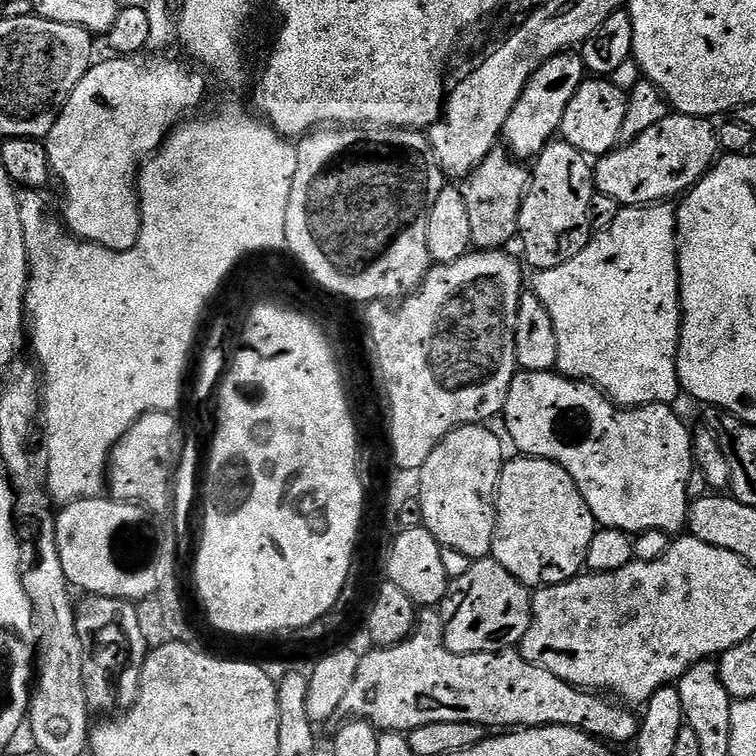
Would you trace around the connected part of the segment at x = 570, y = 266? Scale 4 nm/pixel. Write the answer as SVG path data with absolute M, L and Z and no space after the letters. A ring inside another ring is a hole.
M661 202L635 208L621 207L616 221L605 232L596 232L588 245L570 262L562 262L562 266L536 272L531 277L530 288L546 306L550 314L550 322L554 322L554 338L558 338L558 362L556 368L559 375L567 376L570 380L583 380L586 384L600 389L613 404L629 410L645 408L647 404L675 405L676 399L682 396L680 379L678 378L678 350L680 349L680 275L678 274L678 258L676 257L676 208L671 203Z

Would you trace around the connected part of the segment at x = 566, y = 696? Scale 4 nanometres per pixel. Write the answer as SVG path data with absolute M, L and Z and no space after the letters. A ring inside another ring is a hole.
M428 606L419 613L418 623L412 632L401 644L394 645L393 648L377 648L373 647L372 652L363 653L360 656L360 665L358 666L358 674L354 674L354 686L350 686L350 691L346 693L346 698L342 698L342 706L339 715L344 718L351 718L353 721L367 720L373 728L380 732L413 732L420 726L430 726L434 723L442 722L470 722L471 724L482 724L488 730L516 730L522 728L546 728L546 727L562 727L577 728L588 736L594 736L601 742L607 742L609 745L616 744L631 745L635 741L637 734L640 733L640 720L638 719L631 707L625 706L620 702L613 702L611 699L603 700L603 695L597 694L592 690L575 688L573 684L562 682L560 678L554 678L554 674L550 674L546 670L542 670L538 666L534 666L530 662L526 662L519 651L509 650L507 652L485 652L483 656L456 656L450 650L444 648L444 622L441 613L435 607Z

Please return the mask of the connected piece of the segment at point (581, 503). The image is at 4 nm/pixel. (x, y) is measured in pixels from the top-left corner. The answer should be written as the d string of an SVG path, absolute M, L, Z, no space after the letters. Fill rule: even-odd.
M517 455L515 459L509 459L505 463L504 468L500 471L500 481L496 487L496 529L494 530L494 538L492 539L491 559L499 562L510 574L514 574L514 578L518 578L518 582L522 582L525 588L529 590L549 588L555 584L565 584L568 580L573 580L585 571L588 563L590 542L596 537L598 531L596 519L594 518L594 514L590 514L590 506L586 506L586 502L582 498L578 486L574 486L574 478L570 478L570 474L566 474L566 470L562 470L562 466L558 466L554 462L543 460L537 456Z

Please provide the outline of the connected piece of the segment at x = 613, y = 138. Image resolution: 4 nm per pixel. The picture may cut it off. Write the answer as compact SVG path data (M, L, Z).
M586 78L578 86L578 94L570 98L566 114L562 114L559 135L563 143L574 146L583 156L599 158L613 152L621 143L622 122L626 122L628 93L623 92L610 78Z

